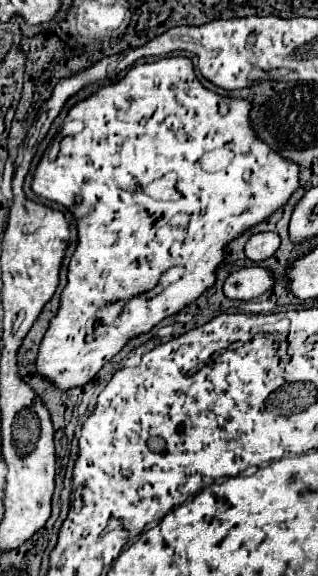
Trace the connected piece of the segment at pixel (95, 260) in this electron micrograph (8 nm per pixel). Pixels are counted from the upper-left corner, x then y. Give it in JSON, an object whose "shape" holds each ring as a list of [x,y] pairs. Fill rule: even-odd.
{"shape":[[[171,56],[171,58],[161,58],[157,62],[145,62],[145,64],[137,64],[133,68],[127,70],[127,74],[117,80],[117,82],[111,82],[111,84],[101,84],[99,90],[95,94],[91,94],[89,98],[77,102],[65,116],[65,120],[75,120],[75,118],[81,118],[83,120],[83,130],[79,134],[73,134],[73,136],[65,136],[61,138],[61,144],[59,144],[59,156],[51,162],[47,158],[41,158],[39,164],[37,164],[37,170],[33,174],[33,182],[31,182],[31,190],[37,194],[37,196],[43,196],[47,200],[53,200],[61,206],[65,206],[67,210],[71,210],[71,214],[75,216],[77,220],[77,250],[73,252],[71,256],[71,262],[69,262],[69,274],[67,274],[67,286],[65,290],[61,292],[61,304],[59,304],[59,310],[57,314],[49,320],[49,328],[39,344],[39,352],[37,352],[37,360],[35,360],[35,372],[39,376],[43,376],[47,382],[51,382],[57,390],[71,390],[71,388],[77,388],[77,386],[83,386],[87,384],[89,380],[93,380],[93,376],[101,370],[101,366],[111,360],[131,338],[143,334],[143,332],[149,332],[155,324],[159,324],[163,318],[167,316],[173,316],[177,314],[179,310],[183,310],[185,306],[189,306],[191,302],[195,302],[209,286],[215,284],[215,270],[217,266],[225,260],[225,248],[229,242],[233,242],[235,238],[239,238],[243,232],[247,232],[249,228],[261,224],[265,218],[269,218],[271,214],[275,214],[289,198],[291,194],[299,188],[299,164],[293,162],[293,160],[287,160],[283,158],[279,152],[275,152],[267,142],[263,142],[255,130],[253,130],[253,122],[249,118],[249,112],[251,112],[253,104],[249,100],[243,100],[243,98],[229,98],[229,96],[219,96],[211,90],[207,90],[195,76],[195,70],[193,70],[193,62],[185,56]],[[215,148],[223,148],[223,150],[231,150],[233,152],[233,160],[221,168],[221,170],[215,170],[215,172],[207,172],[201,168],[201,156],[205,152],[211,152]],[[169,172],[175,172],[177,174],[177,191],[180,194],[178,200],[157,200],[149,198],[145,194],[145,186],[148,186],[153,181],[163,177]],[[179,212],[185,212],[185,214],[191,214],[189,222],[183,226],[175,220],[175,216]],[[183,264],[185,266],[185,274],[169,284],[163,294],[155,294],[155,296],[147,296],[159,282],[161,274],[171,268],[171,266],[179,266]],[[113,302],[123,302],[123,310],[121,314],[117,316],[117,320],[113,324],[103,324],[99,318],[97,318],[97,312],[101,306],[105,304],[113,304]],[[89,322],[93,322],[93,332],[91,336],[87,338],[85,342],[85,336],[87,336],[87,326]]]}

